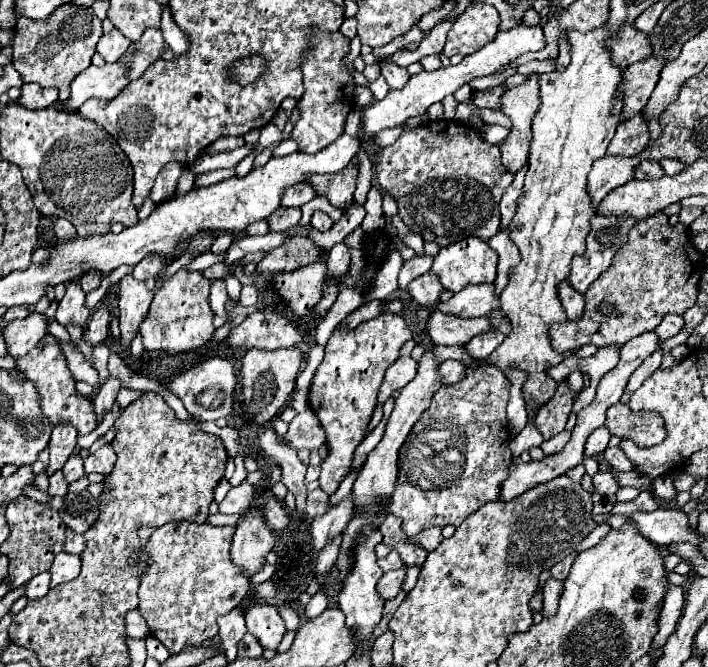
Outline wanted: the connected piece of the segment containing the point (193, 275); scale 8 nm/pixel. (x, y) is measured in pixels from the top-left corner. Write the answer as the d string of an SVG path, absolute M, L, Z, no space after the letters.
M186 266L172 274L160 290L156 290L150 304L148 318L140 324L140 334L146 350L162 350L168 354L188 352L204 346L214 336L212 310L208 304L210 280L204 278L202 270L188 270Z

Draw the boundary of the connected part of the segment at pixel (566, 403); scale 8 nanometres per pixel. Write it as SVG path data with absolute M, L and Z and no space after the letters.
M564 380L558 384L552 400L544 408L540 408L540 414L536 414L536 428L540 430L544 440L548 440L564 430L576 396L578 396L578 392L570 388L568 380Z

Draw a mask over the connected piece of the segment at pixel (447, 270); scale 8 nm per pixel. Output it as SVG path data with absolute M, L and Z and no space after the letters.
M480 238L460 240L440 248L432 272L450 292L460 292L468 284L492 284L496 278L498 254Z

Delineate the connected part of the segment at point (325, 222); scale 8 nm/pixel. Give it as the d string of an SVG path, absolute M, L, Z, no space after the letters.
M316 210L314 212L314 216L312 216L312 228L316 228L318 232L326 232L328 228L332 228L332 220L330 220L330 216L328 214L324 214L324 212L320 212L320 210Z

